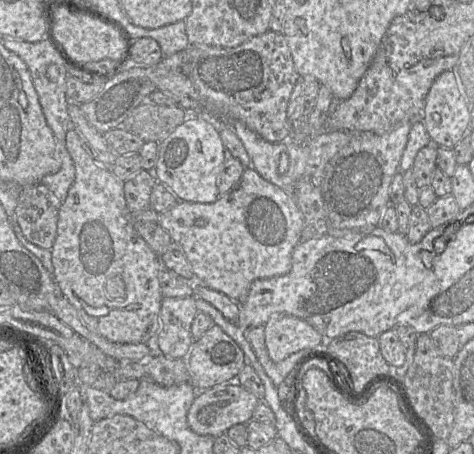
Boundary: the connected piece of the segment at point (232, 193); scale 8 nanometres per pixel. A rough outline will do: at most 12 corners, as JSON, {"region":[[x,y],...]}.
{"region":[[246,168],[161,226],[195,281],[237,302],[290,271],[303,216]]}

